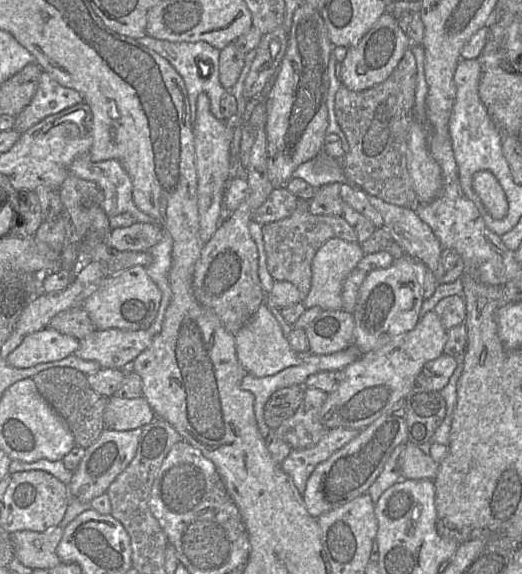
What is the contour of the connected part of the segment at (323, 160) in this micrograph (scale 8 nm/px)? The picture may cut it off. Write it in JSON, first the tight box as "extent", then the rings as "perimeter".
{"extent":[292,149,348,189],"perimeter":[[[323,149],[313,159],[299,165],[292,178],[300,178],[315,189],[327,184],[348,184],[340,160],[329,156]]]}

